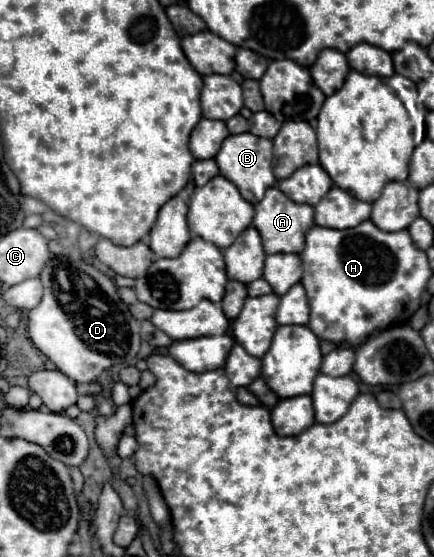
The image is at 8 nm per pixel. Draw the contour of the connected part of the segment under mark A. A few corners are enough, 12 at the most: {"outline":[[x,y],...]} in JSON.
{"outline":[[277,186],[255,204],[263,250],[299,254],[313,206]]}

